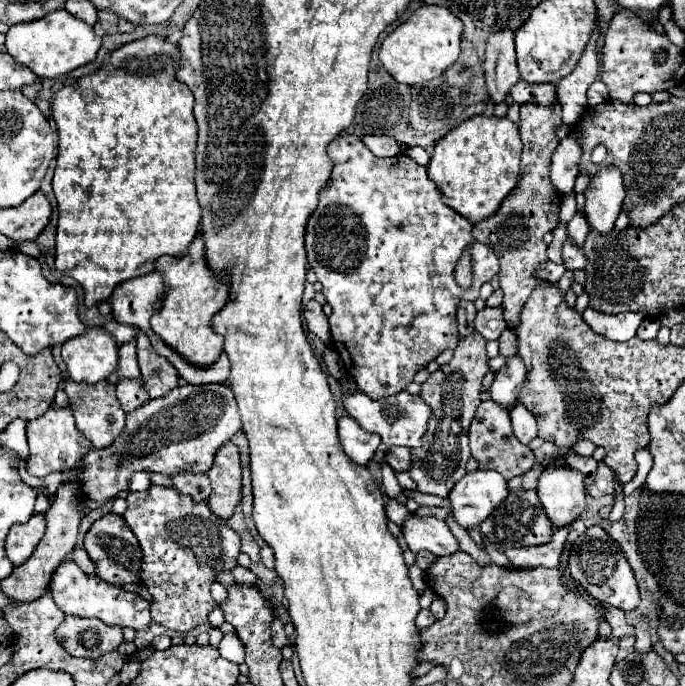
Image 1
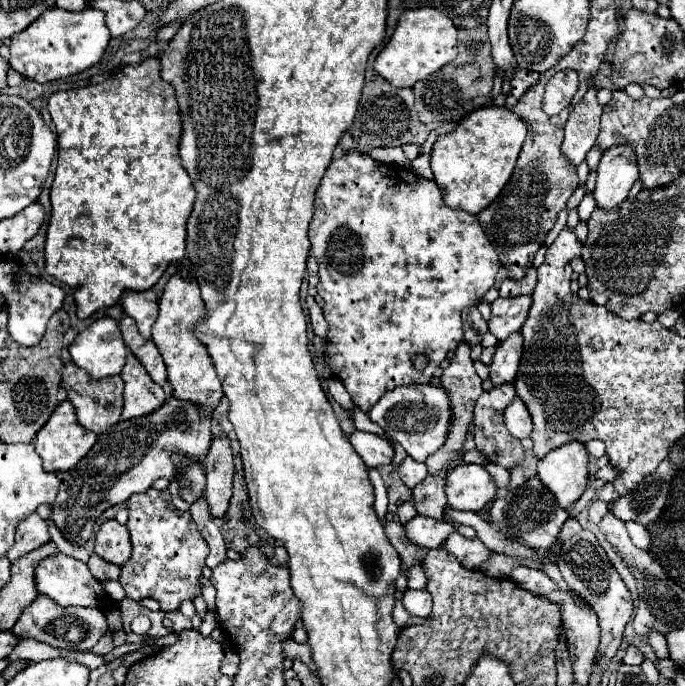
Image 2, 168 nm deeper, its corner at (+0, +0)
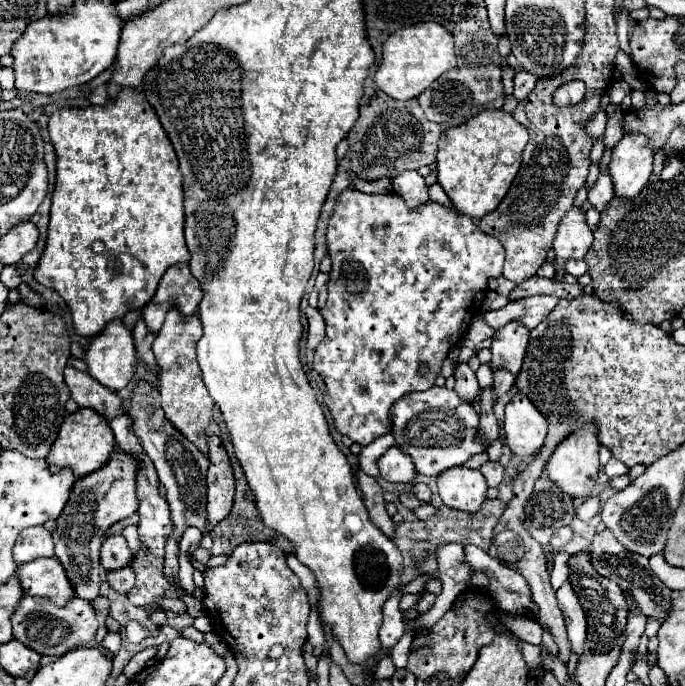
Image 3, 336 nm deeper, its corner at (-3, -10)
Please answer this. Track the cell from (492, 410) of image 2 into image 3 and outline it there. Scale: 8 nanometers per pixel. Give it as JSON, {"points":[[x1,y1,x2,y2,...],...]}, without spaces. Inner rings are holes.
{"points":[[492,366,492,374,494,374,494,386,492,388,494,388,496,396,502,396,504,392,508,392,512,388,514,376,508,370,498,368,498,366]]}

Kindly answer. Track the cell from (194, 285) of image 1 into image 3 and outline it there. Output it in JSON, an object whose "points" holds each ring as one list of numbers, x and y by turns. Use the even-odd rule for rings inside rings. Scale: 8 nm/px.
{"points":[[170,310,170,314,166,314,164,326,156,334,152,350,156,356,156,366,160,370,158,390,162,394,162,408,166,412,166,420,178,432,182,432,202,454,206,454,208,444,204,430,212,418,214,402,202,382,202,370,196,360,196,342,200,340,200,336,202,336,202,324,198,316,182,318,180,314,176,314,176,310]]}

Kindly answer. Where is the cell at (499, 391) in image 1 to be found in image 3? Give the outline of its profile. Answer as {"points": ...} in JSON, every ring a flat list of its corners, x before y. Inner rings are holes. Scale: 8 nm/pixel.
{"points":[[508,322,492,336,492,366,506,368,514,376,520,372,530,332,520,322]]}

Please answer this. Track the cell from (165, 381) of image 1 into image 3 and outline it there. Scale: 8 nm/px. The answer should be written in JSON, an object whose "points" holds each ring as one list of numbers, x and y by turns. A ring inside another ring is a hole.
{"points":[[138,320,136,328,134,328,134,344,136,344,136,350,138,350,138,356,142,358,142,362,146,362,154,372,158,370,156,368,156,360,154,360,154,354,152,354,152,342,154,342,154,332,150,332,144,324,144,320]]}

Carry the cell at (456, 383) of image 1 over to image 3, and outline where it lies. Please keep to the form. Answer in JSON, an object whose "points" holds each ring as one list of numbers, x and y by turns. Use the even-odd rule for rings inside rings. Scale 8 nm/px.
{"points":[[464,362,464,364,458,364,456,366,456,372,454,372,454,378,456,378,456,394,460,394,460,398,472,402,480,390,478,386,478,380,476,380,476,374,470,370,470,366]]}

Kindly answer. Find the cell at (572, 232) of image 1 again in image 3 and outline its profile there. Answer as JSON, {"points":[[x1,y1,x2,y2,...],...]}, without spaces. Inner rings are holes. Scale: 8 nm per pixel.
{"points":[[608,170,600,172,596,184,588,190,588,200,594,208,598,208,600,212,608,206,608,202,614,198,612,194,612,178,608,178]]}

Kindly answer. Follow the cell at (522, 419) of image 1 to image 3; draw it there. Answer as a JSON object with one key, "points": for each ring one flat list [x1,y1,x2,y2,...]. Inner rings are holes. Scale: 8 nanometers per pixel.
{"points":[[518,392,505,407,506,444,516,456,534,456,544,446,548,422,524,392]]}

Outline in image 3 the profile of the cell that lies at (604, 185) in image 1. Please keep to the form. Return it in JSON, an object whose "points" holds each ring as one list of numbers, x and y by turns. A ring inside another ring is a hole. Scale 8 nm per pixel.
{"points":[[624,134,624,138,612,150,612,162,608,166,616,196,634,198,652,174,654,150,648,146,644,134]]}

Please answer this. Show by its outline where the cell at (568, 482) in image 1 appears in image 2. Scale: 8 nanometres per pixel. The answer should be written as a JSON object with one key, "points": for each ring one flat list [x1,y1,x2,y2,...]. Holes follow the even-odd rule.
{"points":[[571,442,539,460,537,476,553,492,555,500,569,510,585,492,589,476,589,454,583,444]]}

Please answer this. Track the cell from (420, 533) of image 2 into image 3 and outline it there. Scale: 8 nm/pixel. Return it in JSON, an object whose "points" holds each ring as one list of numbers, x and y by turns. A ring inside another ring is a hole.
{"points":[[444,544,438,548,438,578,444,590,438,596,436,604,424,616,418,616,414,630,426,626,426,620,432,620,432,624,436,624,436,620,452,608,452,602,456,600,456,596,470,588,472,568,464,558,464,546]]}

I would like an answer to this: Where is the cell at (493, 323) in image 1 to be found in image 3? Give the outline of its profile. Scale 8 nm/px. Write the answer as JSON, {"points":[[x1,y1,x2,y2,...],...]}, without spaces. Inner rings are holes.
{"points":[[552,294,526,296,526,298,520,298,520,300,510,300,500,310,484,312,482,318,494,330,500,330,510,320,520,320,528,330,532,330,552,312,556,302,558,302,558,298,552,296]]}

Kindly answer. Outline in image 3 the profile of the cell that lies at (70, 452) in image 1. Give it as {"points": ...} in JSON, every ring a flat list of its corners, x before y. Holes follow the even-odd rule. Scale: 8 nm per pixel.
{"points":[[80,408,74,414,68,414,64,418,64,422,60,426,60,434,58,434,46,462,52,472,58,472,68,466,68,468,72,468,72,472,76,476,86,476,86,474,92,474,96,468,104,466,104,462,108,462,108,454,112,452,112,448,116,448,116,442,114,442,110,424,104,422,104,418,100,418,94,410]]}

